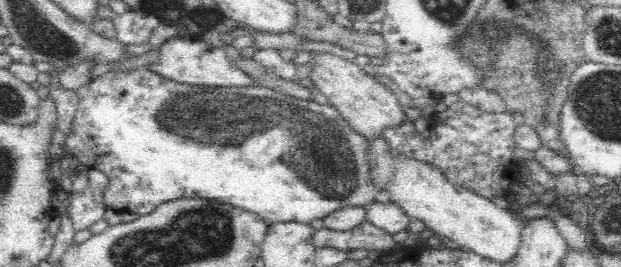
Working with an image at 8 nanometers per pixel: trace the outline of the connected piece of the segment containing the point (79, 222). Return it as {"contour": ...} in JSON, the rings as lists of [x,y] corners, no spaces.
{"contour":[[[89,169],[88,186],[82,192],[72,193],[66,206],[66,215],[76,231],[88,230],[104,218],[108,209],[104,194],[108,188],[109,177],[102,170]]]}

